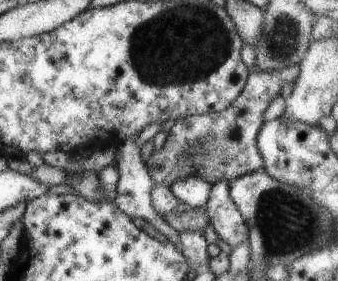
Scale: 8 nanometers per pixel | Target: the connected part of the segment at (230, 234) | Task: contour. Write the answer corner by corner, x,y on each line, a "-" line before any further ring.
221,181
211,186
205,210
218,239
236,246
248,240
249,227
230,197
229,184
228,181

